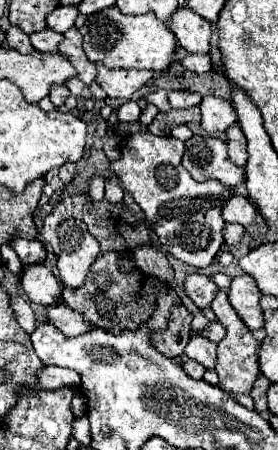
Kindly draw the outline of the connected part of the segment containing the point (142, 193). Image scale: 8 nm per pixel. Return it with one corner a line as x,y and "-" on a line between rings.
136,132
126,136
120,158
110,162
110,170
142,208
146,222
156,232
164,250
190,266
206,268
224,244
222,230
226,220
222,218
222,208
224,202
234,196
234,192
216,180
196,182
180,162
182,154
182,140
172,136
154,136
150,132

